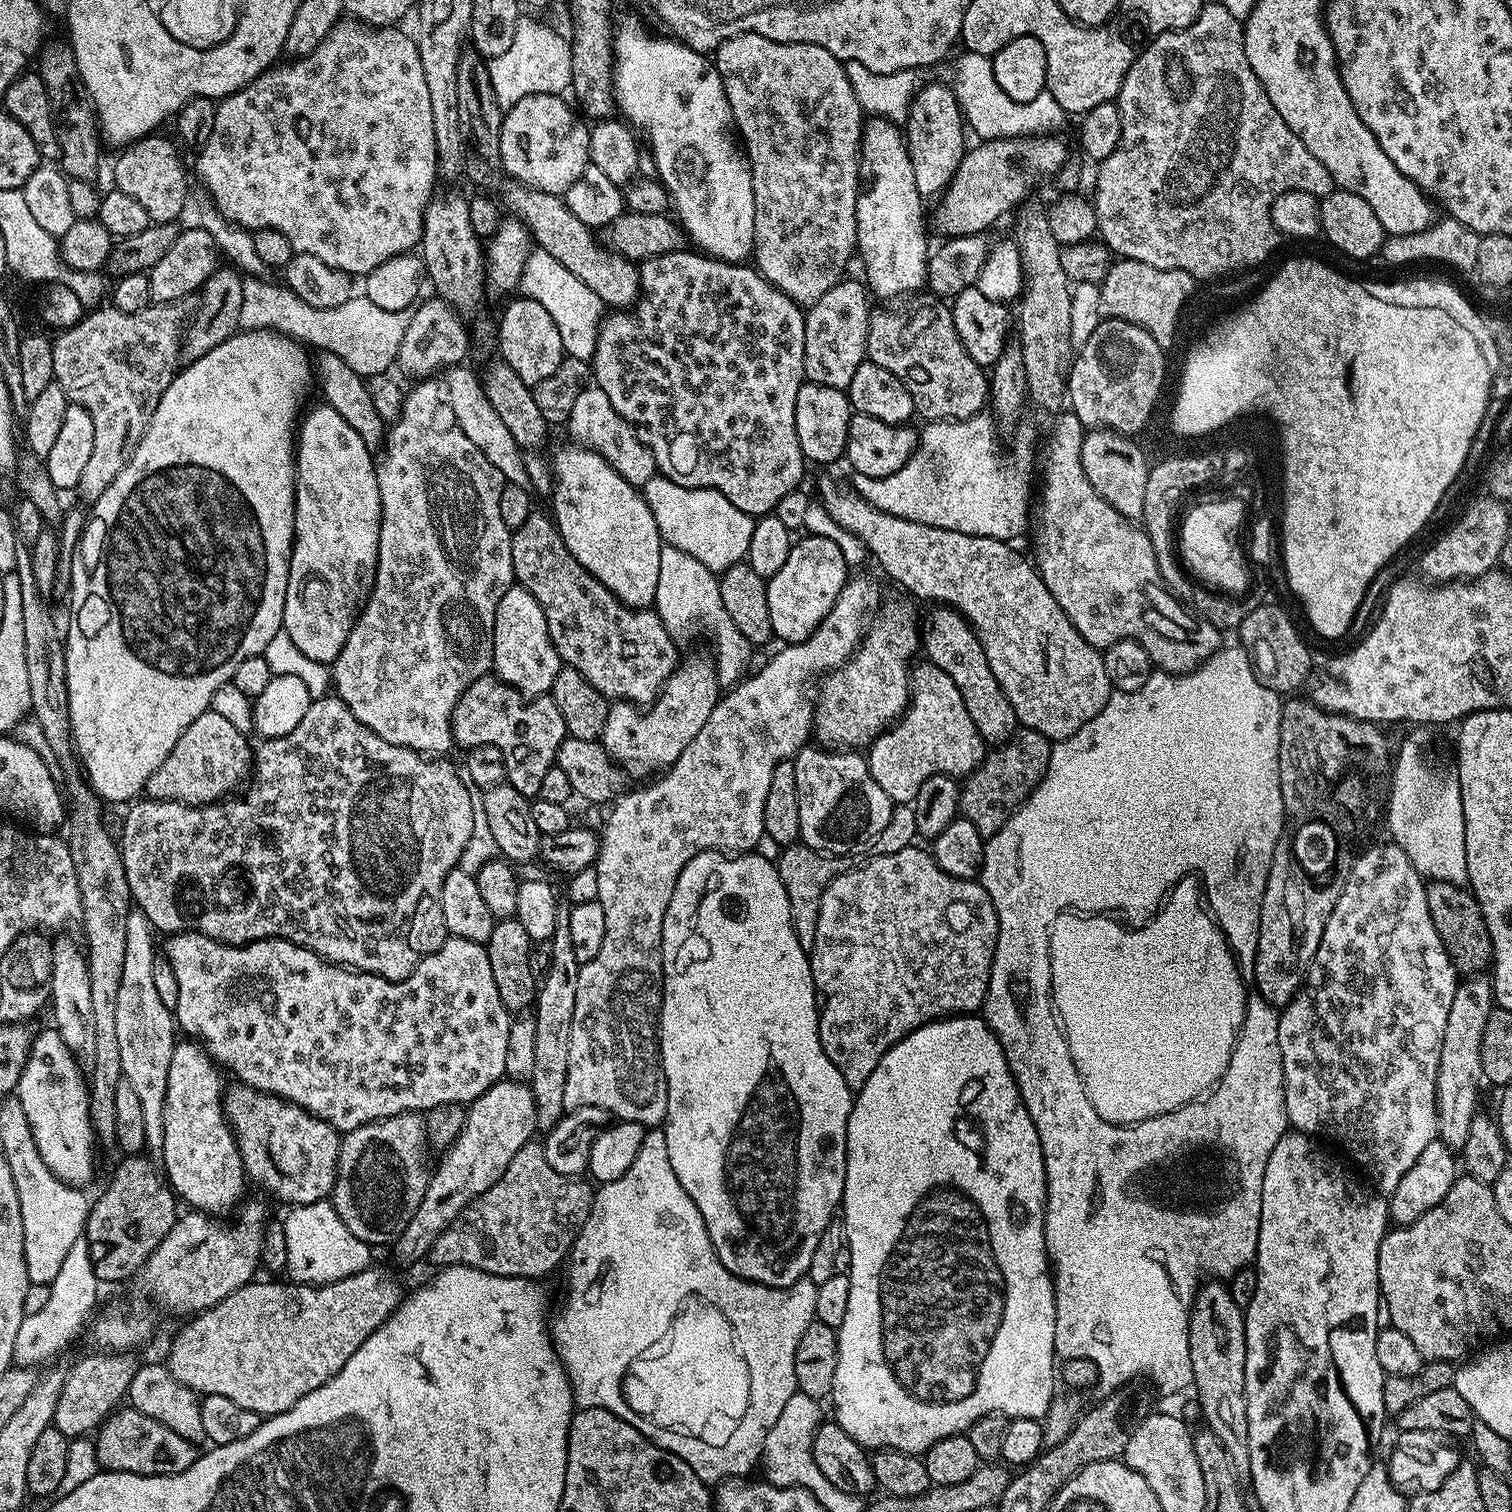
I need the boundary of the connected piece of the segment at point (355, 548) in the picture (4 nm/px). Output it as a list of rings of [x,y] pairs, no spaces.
[[[317,403],[317,408],[309,407],[303,413],[302,419],[298,424],[298,435],[294,440],[294,447],[296,450],[296,501],[294,502],[294,534],[295,538],[292,540],[292,557],[290,558],[290,574],[288,575],[288,585],[286,586],[286,606],[284,607],[284,623],[282,631],[290,634],[290,638],[294,641],[294,646],[298,646],[298,650],[302,650],[302,654],[306,654],[306,658],[310,658],[314,662],[328,666],[332,661],[338,658],[338,654],[342,650],[342,646],[346,646],[346,638],[350,638],[350,630],[354,626],[356,617],[359,616],[361,608],[364,607],[364,601],[368,599],[368,595],[372,593],[372,583],[376,577],[376,563],[378,562],[378,534],[380,533],[380,495],[378,494],[378,478],[376,477],[376,460],[374,459],[373,449],[366,446],[366,442],[362,442],[362,438],[358,438],[356,431],[349,426],[348,423],[342,419],[342,414],[338,414],[338,410],[334,410],[326,403]]]

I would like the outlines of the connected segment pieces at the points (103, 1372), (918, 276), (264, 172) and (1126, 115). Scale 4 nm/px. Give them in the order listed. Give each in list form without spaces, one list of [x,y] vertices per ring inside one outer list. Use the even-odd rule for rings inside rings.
[[[93,1352],[65,1371],[53,1426],[70,1440],[95,1431],[127,1397],[138,1362],[131,1353]]]
[[[881,116],[865,119],[860,133],[860,193],[856,203],[856,246],[864,259],[864,276],[871,295],[880,302],[892,302],[895,296],[908,296],[925,287],[928,278],[928,228],[924,225],[925,197],[918,194],[914,182],[914,162],[910,162],[908,142],[901,125]]]
[[[341,18],[325,36],[325,40],[312,52],[293,59],[292,64],[281,63],[254,78],[244,88],[231,92],[216,105],[214,131],[199,149],[196,172],[212,195],[211,203],[233,224],[249,230],[269,228],[279,230],[290,238],[293,253],[301,252],[319,258],[326,266],[347,272],[353,278],[364,278],[375,267],[392,256],[411,253],[422,238],[424,212],[434,198],[438,169],[434,142],[434,114],[430,114],[430,94],[426,78],[422,75],[422,58],[415,39],[396,26],[373,26],[359,20]]]
[[[1208,2],[1201,8],[1199,18],[1184,29],[1188,31],[1188,46],[1184,46],[1184,52],[1190,52],[1190,56],[1188,56],[1188,66],[1184,66],[1188,70],[1182,72],[1180,76],[1190,78],[1192,74],[1196,74],[1194,76],[1196,78],[1194,90],[1188,90],[1188,96],[1180,98],[1180,104],[1176,104],[1174,108],[1168,106],[1168,102],[1166,102],[1164,108],[1162,106],[1154,108],[1150,118],[1140,116],[1142,120],[1138,120],[1136,108],[1138,108],[1138,104],[1142,106],[1142,100],[1138,100],[1138,96],[1136,96],[1138,90],[1140,90],[1138,88],[1140,84],[1134,84],[1134,82],[1138,82],[1140,78],[1146,80],[1146,78],[1150,78],[1150,74],[1154,76],[1154,68],[1156,68],[1156,60],[1154,60],[1156,52],[1154,50],[1142,50],[1145,52],[1146,58],[1136,57],[1136,60],[1130,66],[1130,70],[1124,75],[1124,81],[1120,87],[1118,103],[1122,114],[1122,138],[1118,142],[1114,154],[1110,154],[1110,158],[1099,161],[1097,168],[1100,169],[1096,172],[1094,203],[1096,205],[1098,236],[1107,245],[1109,253],[1120,258],[1146,262],[1150,266],[1158,266],[1158,270],[1182,270],[1190,273],[1193,281],[1200,282],[1200,280],[1212,280],[1215,276],[1224,278],[1229,274],[1256,270],[1256,267],[1268,256],[1268,244],[1272,244],[1276,238],[1278,239],[1277,228],[1272,224],[1272,204],[1275,200],[1288,191],[1309,191],[1310,194],[1323,198],[1334,191],[1334,181],[1330,170],[1326,170],[1326,166],[1322,166],[1322,162],[1318,162],[1318,158],[1314,158],[1314,154],[1310,154],[1310,150],[1302,142],[1302,138],[1298,138],[1298,134],[1294,134],[1294,130],[1290,130],[1290,126],[1286,126],[1282,114],[1278,114],[1274,102],[1270,102],[1262,82],[1254,74],[1254,70],[1246,58],[1244,25],[1241,17],[1230,14],[1230,10],[1218,6],[1215,2]]]

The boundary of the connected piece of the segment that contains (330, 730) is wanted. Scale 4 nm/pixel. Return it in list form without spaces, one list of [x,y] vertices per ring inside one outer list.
[[[335,694],[323,696],[324,695],[321,695],[319,698],[313,699],[312,704],[306,710],[306,715],[302,718],[302,722],[298,722],[298,726],[294,726],[294,730],[290,730],[290,734],[269,736],[261,739],[259,741],[261,743],[260,745],[258,743],[255,745],[254,763],[250,769],[250,779],[243,789],[243,792],[245,791],[244,796],[237,795],[235,798],[225,798],[214,804],[202,804],[199,806],[180,804],[176,800],[154,800],[151,798],[137,799],[135,803],[127,809],[129,812],[124,816],[124,825],[120,828],[120,836],[118,832],[120,857],[124,863],[124,869],[126,870],[126,882],[130,886],[133,905],[144,912],[146,918],[149,919],[153,929],[155,929],[157,933],[161,934],[161,932],[164,932],[163,934],[175,934],[178,932],[201,932],[223,944],[249,944],[255,940],[267,940],[269,938],[289,940],[298,946],[309,948],[309,950],[316,952],[321,956],[322,959],[329,960],[331,964],[338,964],[357,972],[368,972],[371,976],[381,976],[387,980],[404,980],[413,972],[420,961],[425,960],[430,954],[437,952],[437,950],[443,946],[444,941],[448,936],[448,931],[446,930],[444,919],[442,918],[442,902],[440,901],[442,898],[442,882],[446,882],[446,874],[450,874],[450,870],[454,870],[458,867],[460,859],[462,858],[462,850],[466,846],[466,838],[470,838],[470,830],[474,826],[474,812],[472,810],[474,796],[473,793],[468,793],[467,788],[464,786],[465,781],[462,779],[462,776],[462,781],[460,781],[460,776],[456,773],[455,766],[448,761],[448,758],[429,758],[427,755],[415,752],[409,748],[394,746],[390,742],[378,738],[378,734],[374,734],[366,726],[362,726],[362,722],[358,722],[358,718],[354,718],[350,706],[346,706],[346,702],[342,702],[339,696]]]

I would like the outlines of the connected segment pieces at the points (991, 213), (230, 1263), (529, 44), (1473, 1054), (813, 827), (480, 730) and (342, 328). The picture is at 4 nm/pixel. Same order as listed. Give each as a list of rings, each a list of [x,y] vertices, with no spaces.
[[[1012,136],[1002,140],[985,140],[977,143],[977,148],[969,147],[954,178],[938,200],[936,228],[941,232],[941,237],[987,233],[987,228],[995,220],[1002,219],[1011,208],[1019,209],[1025,203],[1023,200],[1043,180],[1051,181],[1058,177],[1070,164],[1068,144],[1060,136]]]
[[[260,1200],[246,1204],[239,1209],[240,1221],[236,1225],[223,1224],[223,1219],[195,1210],[185,1211],[185,1216],[183,1213],[177,1219],[142,1269],[144,1284],[152,1291],[151,1299],[157,1305],[160,1303],[172,1312],[195,1314],[213,1308],[242,1285],[253,1283],[252,1275],[261,1267],[260,1251],[270,1215]]]
[[[524,14],[514,30],[510,47],[502,54],[491,57],[487,68],[494,98],[500,108],[507,110],[514,106],[514,102],[526,98],[526,94],[567,93],[572,82],[572,45],[550,25],[531,20],[528,14]]]
[[[1477,974],[1457,985],[1449,1017],[1446,1018],[1435,1090],[1437,1133],[1439,1139],[1453,1150],[1461,1150],[1466,1144],[1470,1122],[1478,1112],[1478,1092],[1484,1080],[1480,1062],[1481,1040],[1493,1009],[1492,983],[1489,977]]]
[[[805,746],[796,753],[792,765],[798,786],[800,840],[806,847],[825,854],[848,854],[893,823],[892,800],[874,782],[867,759],[859,751]]]
[[[485,674],[466,689],[452,711],[452,738],[459,747],[472,748],[479,736],[492,736],[490,744],[501,751],[505,760],[507,783],[532,798],[539,793],[546,770],[555,765],[559,744],[568,731],[566,722],[562,722],[562,710],[558,710],[551,695],[525,698],[501,682],[499,676]]]
[[[248,278],[244,281],[244,285],[242,286],[242,318],[240,319],[240,326],[243,331],[279,332],[281,336],[288,336],[292,340],[298,340],[305,346],[311,346],[311,344],[313,344],[316,350],[320,352],[333,352],[334,354],[338,354],[338,358],[342,358],[346,362],[346,366],[350,366],[350,370],[354,370],[354,374],[358,374],[365,378],[370,376],[383,376],[391,369],[388,367],[393,367],[393,365],[396,364],[398,346],[402,346],[402,338],[406,335],[406,326],[410,326],[410,318],[412,317],[411,307],[402,310],[382,310],[381,307],[374,306],[374,303],[370,302],[370,298],[365,294],[353,294],[346,302],[342,302],[342,306],[338,306],[337,308],[315,308],[306,302],[302,302],[302,298],[298,298],[298,294],[289,291],[289,289],[281,283],[277,282],[277,284],[271,284],[270,281],[264,279],[265,278]]]

